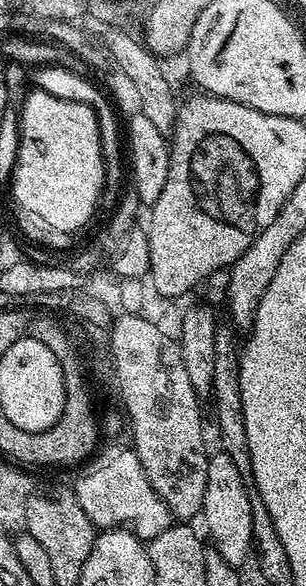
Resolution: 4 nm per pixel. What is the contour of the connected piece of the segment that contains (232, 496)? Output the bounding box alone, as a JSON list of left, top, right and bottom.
[201,451,255,568]

